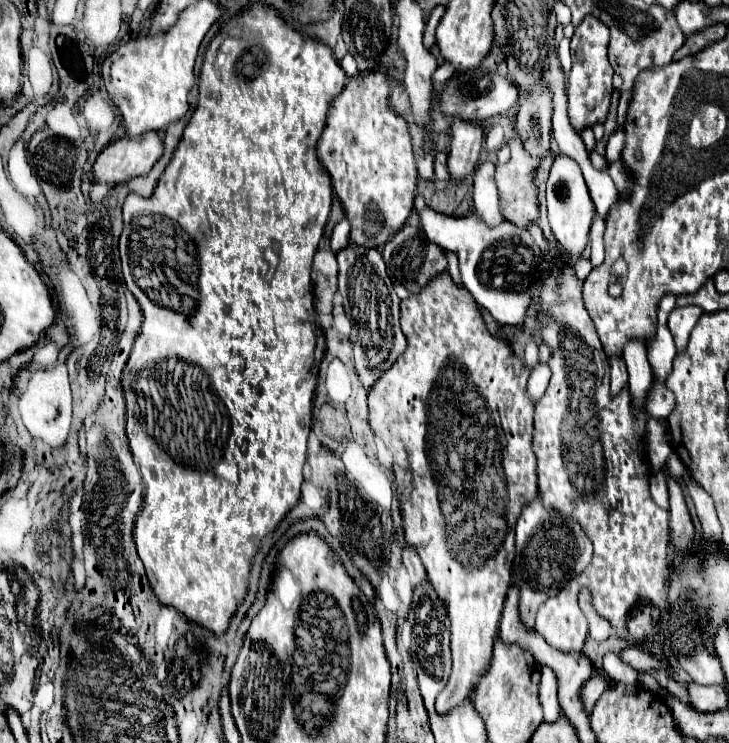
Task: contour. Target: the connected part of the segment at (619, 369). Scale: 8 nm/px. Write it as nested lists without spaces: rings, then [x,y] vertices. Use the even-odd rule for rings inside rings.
[[[612,358],[610,360],[612,366],[612,374],[610,374],[610,382],[612,382],[612,396],[618,396],[622,392],[622,388],[628,384],[628,374],[626,374],[626,364],[622,362],[622,358]]]

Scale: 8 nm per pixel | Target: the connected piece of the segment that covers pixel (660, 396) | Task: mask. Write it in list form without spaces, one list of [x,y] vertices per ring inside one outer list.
[[[654,382],[652,386],[652,392],[648,394],[648,414],[650,416],[656,416],[656,418],[668,418],[668,414],[674,410],[674,394],[664,388],[664,386],[658,386]]]

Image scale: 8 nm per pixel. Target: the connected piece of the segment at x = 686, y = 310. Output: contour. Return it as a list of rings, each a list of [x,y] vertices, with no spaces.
[[[676,306],[674,312],[668,318],[668,328],[674,336],[676,350],[684,350],[686,342],[690,338],[690,330],[696,326],[698,318],[704,314],[704,310],[698,310],[698,306]]]

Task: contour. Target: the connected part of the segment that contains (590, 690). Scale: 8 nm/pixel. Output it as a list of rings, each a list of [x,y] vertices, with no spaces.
[[[598,674],[598,676],[592,676],[588,682],[586,682],[586,706],[584,710],[588,714],[592,714],[592,708],[596,704],[596,700],[604,694],[604,690],[608,688],[608,676],[606,674]]]

